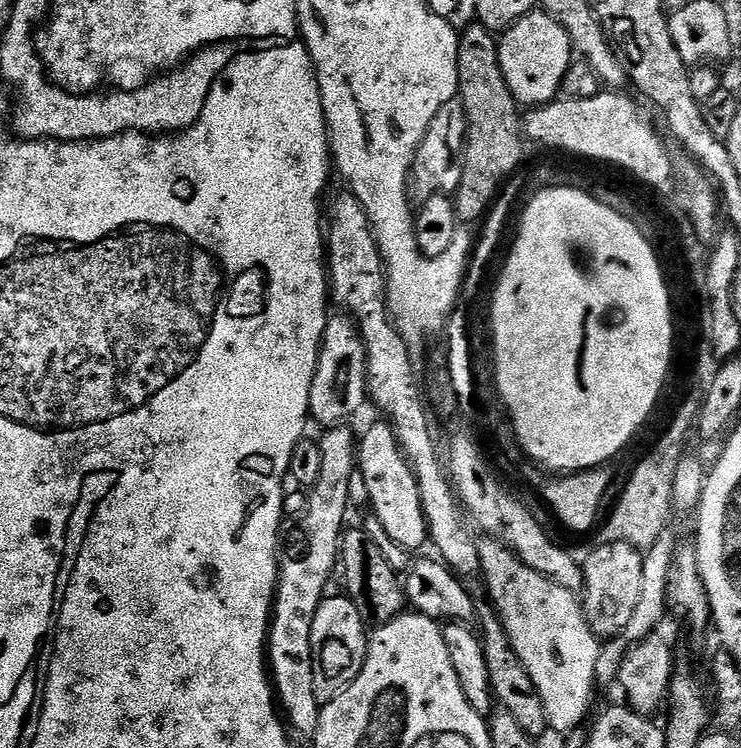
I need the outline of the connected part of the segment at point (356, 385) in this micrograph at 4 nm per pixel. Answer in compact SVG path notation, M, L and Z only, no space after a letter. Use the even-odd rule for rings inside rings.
M352 318L329 319L320 353L318 366L314 370L314 382L310 386L311 419L321 424L321 429L335 428L348 422L348 419L363 406L368 396L368 355L360 330Z

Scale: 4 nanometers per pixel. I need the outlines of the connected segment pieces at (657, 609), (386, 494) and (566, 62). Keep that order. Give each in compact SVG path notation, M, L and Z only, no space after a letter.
M671 531L663 532L653 548L644 552L644 565L642 566L642 598L638 602L638 610L634 610L634 618L630 618L630 626L618 636L611 637L601 647L600 657L596 663L596 679L601 685L608 684L617 679L620 667L624 662L624 656L633 644L648 639L657 631L656 627L664 620L664 615L669 615L668 606L668 579L672 573L672 563L676 557L678 540L672 537Z
M372 424L365 430L364 436L362 432L358 440L358 469L366 478L371 511L382 522L390 538L407 550L427 545L428 523L422 510L416 475L412 473L412 468L400 451L391 424Z
M533 10L518 18L512 27L503 29L496 49L502 78L506 78L506 86L510 86L510 94L517 105L550 104L561 95L566 70L574 59L574 49L568 31L553 16L543 10Z

